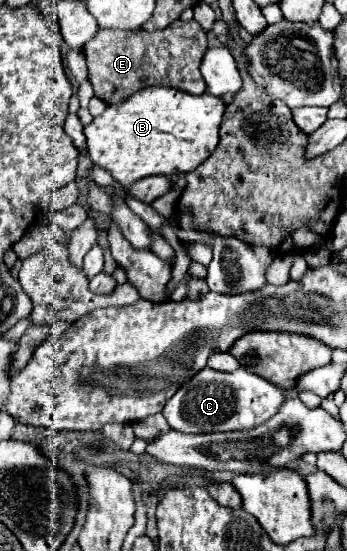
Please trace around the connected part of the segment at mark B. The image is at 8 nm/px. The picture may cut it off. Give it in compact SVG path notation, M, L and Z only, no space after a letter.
M154 86L130 96L128 102L108 106L84 126L88 154L122 186L144 176L172 176L196 170L216 148L224 102L210 94L192 96L178 88Z

